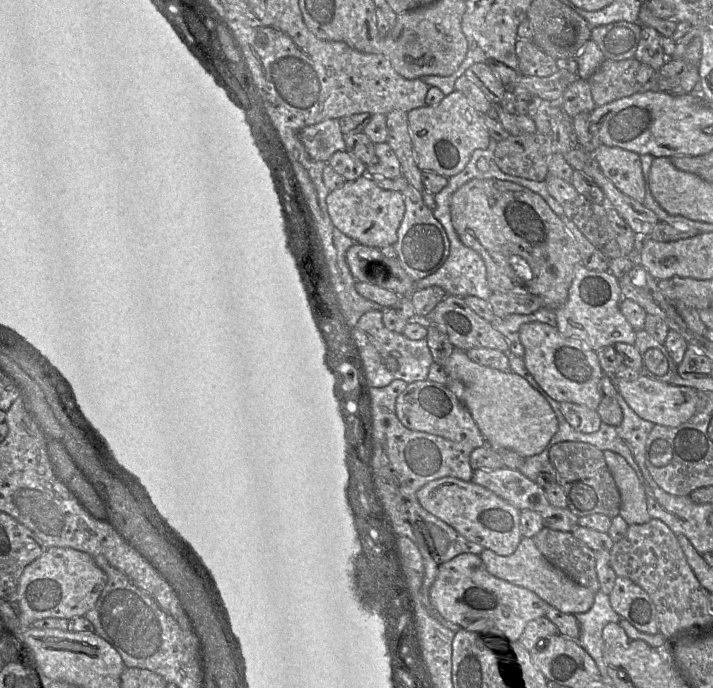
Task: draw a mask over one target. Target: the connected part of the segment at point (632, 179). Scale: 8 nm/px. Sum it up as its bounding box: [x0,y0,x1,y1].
[594,144,646,203]

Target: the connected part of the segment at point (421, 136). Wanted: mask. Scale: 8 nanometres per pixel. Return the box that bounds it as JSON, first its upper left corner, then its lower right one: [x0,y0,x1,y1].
[408,91,490,177]

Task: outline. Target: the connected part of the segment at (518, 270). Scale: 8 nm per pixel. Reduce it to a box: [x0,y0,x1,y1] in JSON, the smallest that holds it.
[450,178,580,310]

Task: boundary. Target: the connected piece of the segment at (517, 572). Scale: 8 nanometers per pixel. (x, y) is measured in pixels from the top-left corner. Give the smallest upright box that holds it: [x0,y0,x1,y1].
[479,537,594,613]

